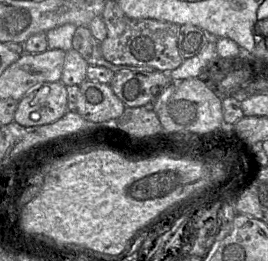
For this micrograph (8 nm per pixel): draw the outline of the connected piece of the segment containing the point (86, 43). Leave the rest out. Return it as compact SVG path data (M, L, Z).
M79 26L76 28L72 39L72 48L83 57L88 65L106 67L114 73L120 70L128 70L138 73L159 71L146 66L116 65L108 62L102 56L100 42L93 37L88 26Z

